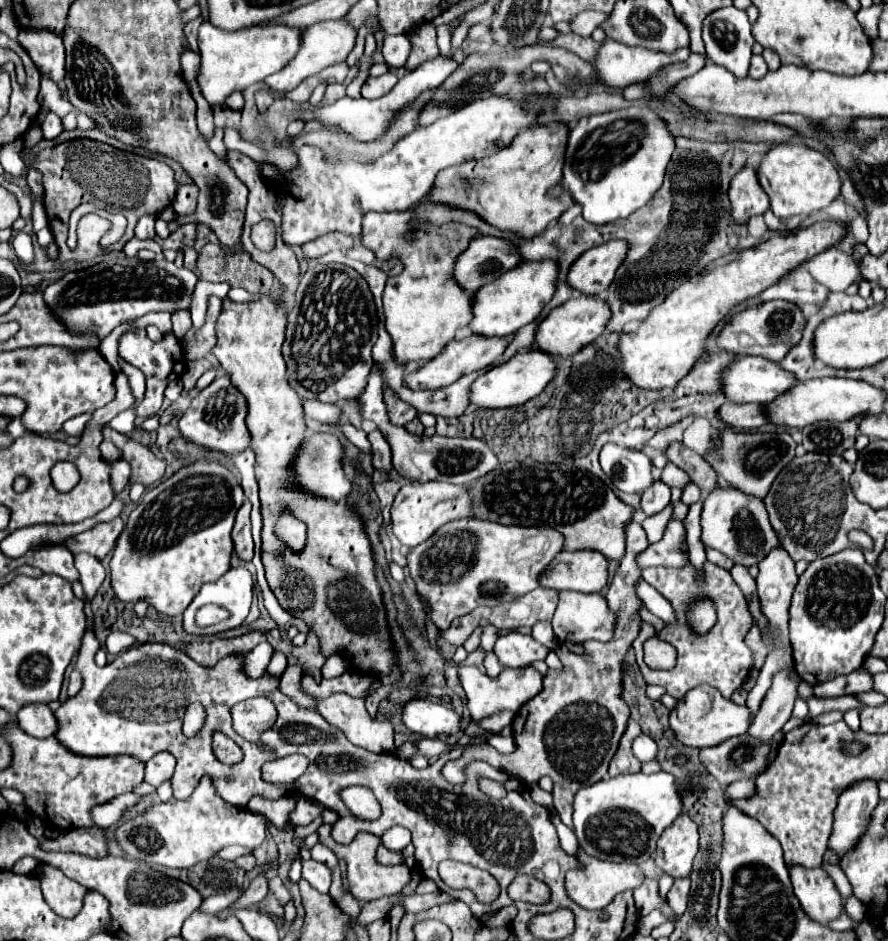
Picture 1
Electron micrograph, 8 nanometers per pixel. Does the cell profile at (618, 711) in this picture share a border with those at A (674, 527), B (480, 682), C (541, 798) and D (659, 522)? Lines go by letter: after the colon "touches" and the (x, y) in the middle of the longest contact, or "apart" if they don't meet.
A: touches (637, 555)
B: touches (534, 696)
C: touches (552, 801)
D: touches (645, 533)

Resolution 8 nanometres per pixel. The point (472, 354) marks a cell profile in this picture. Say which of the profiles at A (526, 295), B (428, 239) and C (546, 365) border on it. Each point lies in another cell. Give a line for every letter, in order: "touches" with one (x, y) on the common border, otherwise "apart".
A: touches (490, 337)
B: touches (441, 350)
C: touches (488, 367)

